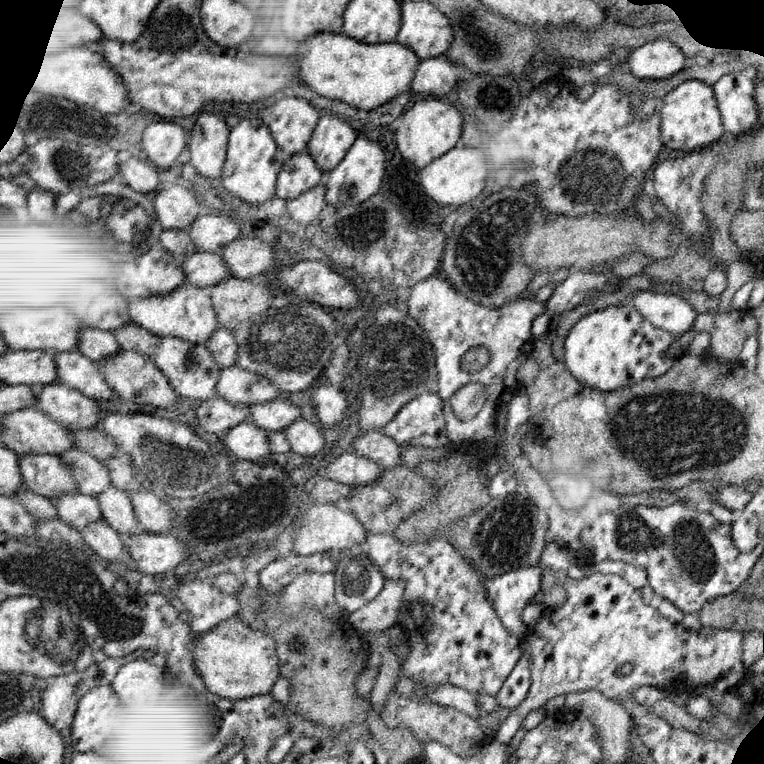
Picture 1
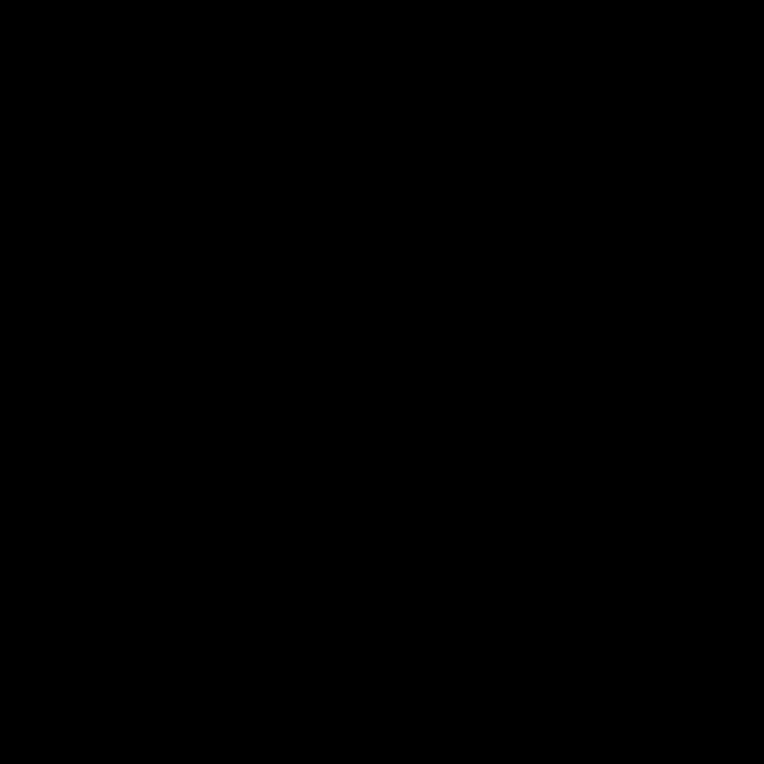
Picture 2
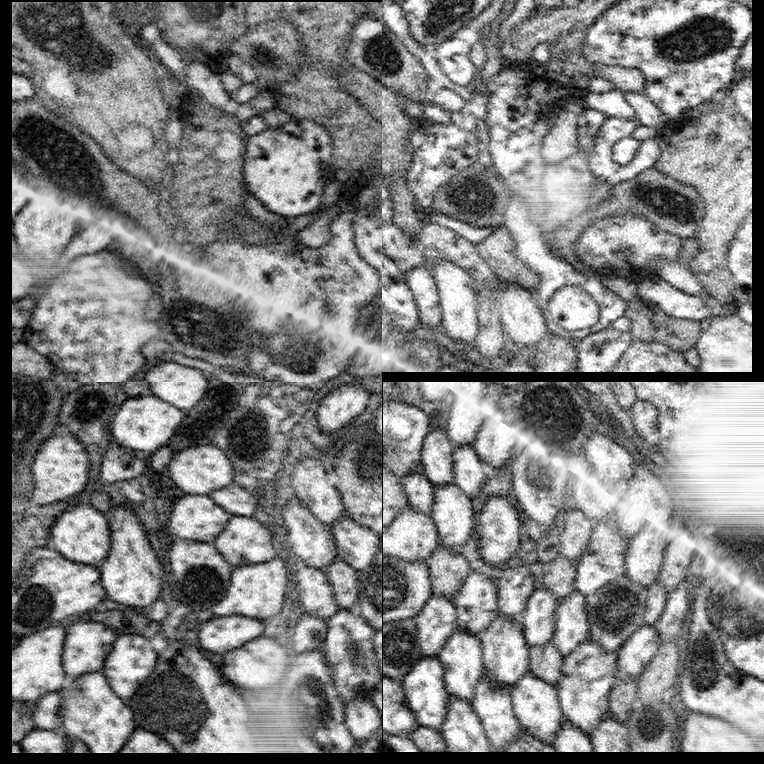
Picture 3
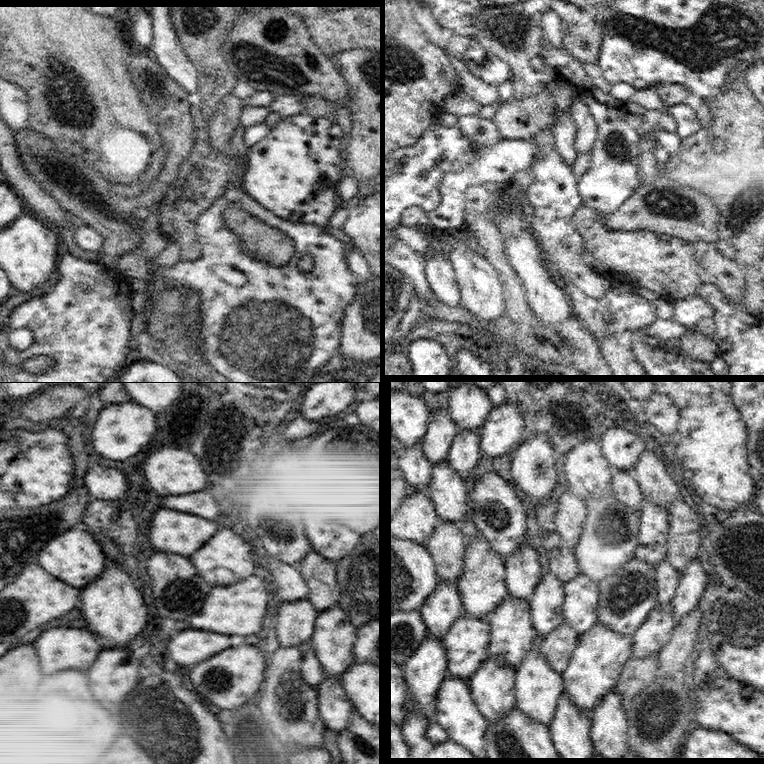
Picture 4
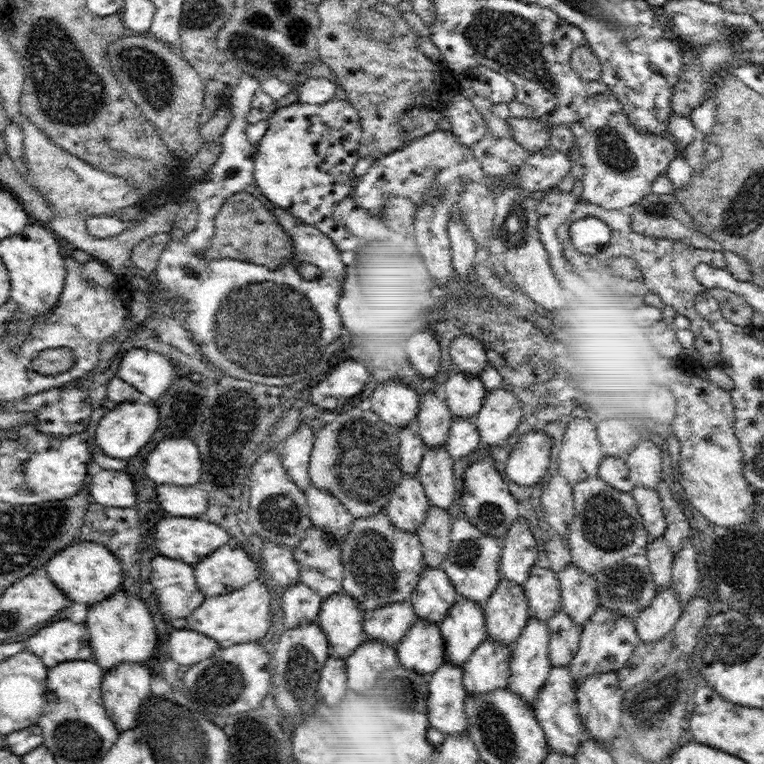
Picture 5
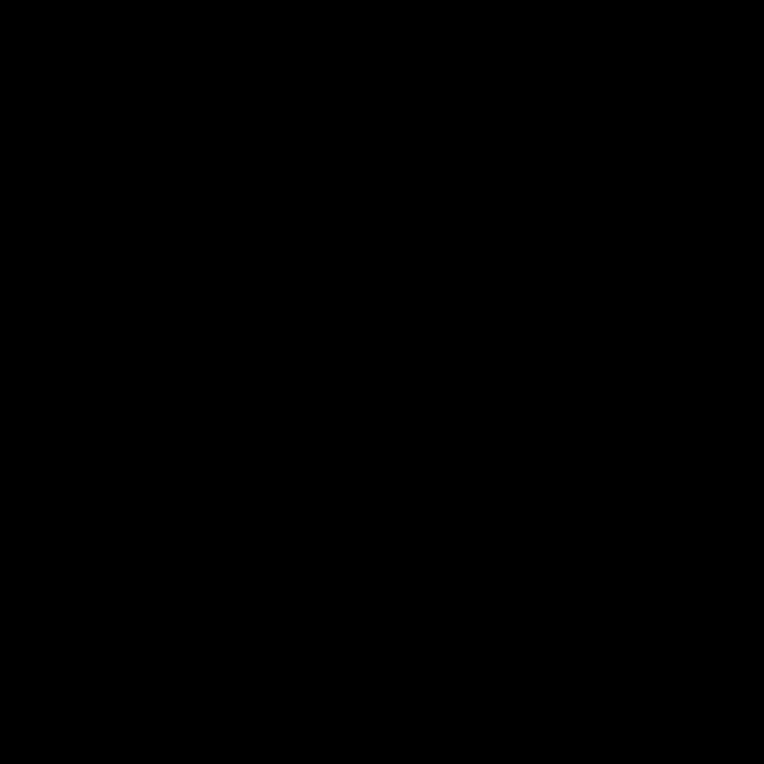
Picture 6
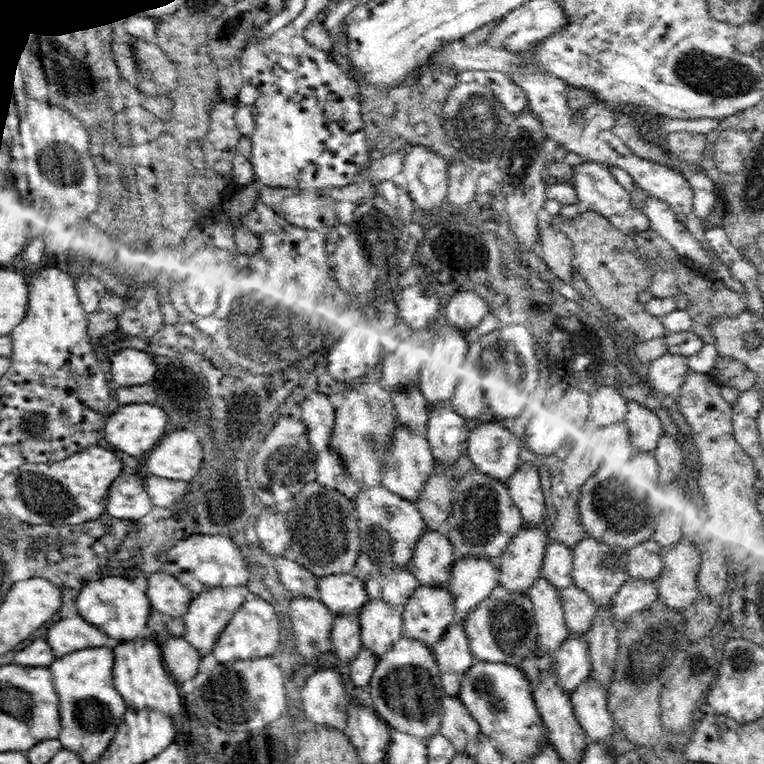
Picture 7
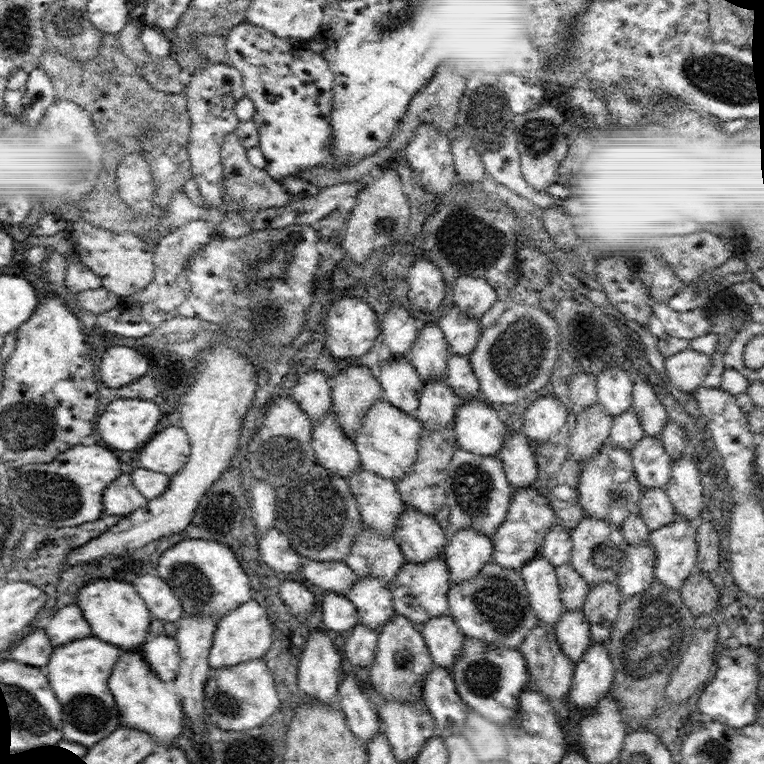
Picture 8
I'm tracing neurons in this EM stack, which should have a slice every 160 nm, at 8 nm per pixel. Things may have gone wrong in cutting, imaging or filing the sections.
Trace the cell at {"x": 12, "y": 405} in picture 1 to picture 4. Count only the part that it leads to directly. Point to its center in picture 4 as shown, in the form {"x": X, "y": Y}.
{"x": 558, "y": 647}

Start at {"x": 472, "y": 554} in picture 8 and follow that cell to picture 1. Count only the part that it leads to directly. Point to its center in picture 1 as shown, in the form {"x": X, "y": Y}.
{"x": 52, "y": 330}

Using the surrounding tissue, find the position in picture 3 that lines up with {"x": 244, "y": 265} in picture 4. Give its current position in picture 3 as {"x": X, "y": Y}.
{"x": 252, "y": 257}

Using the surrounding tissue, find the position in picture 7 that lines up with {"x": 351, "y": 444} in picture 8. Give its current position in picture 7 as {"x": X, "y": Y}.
{"x": 358, "y": 447}

